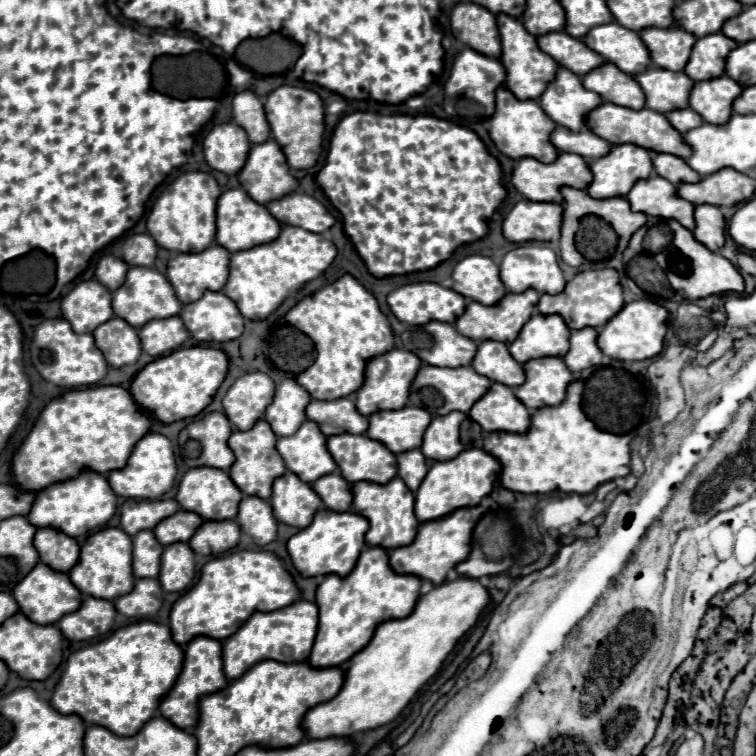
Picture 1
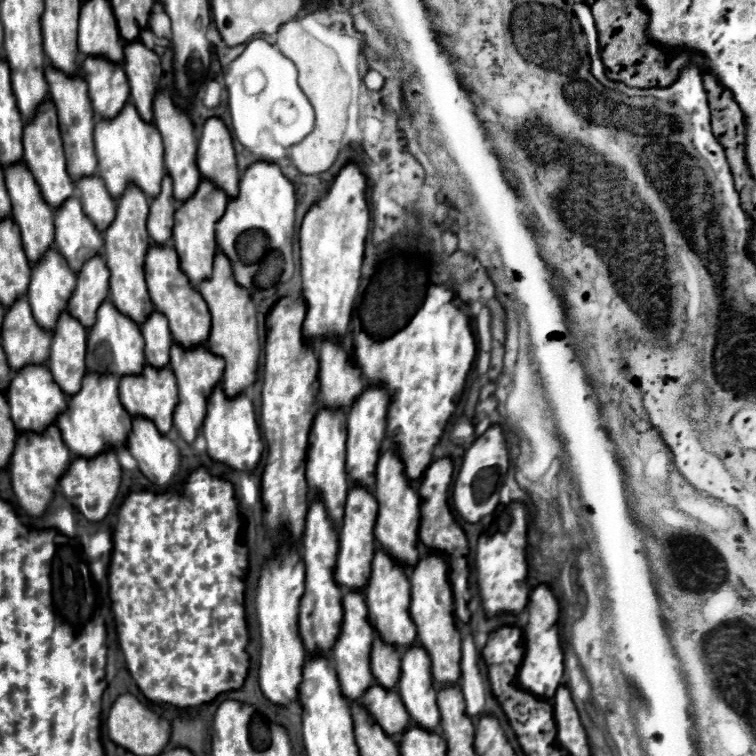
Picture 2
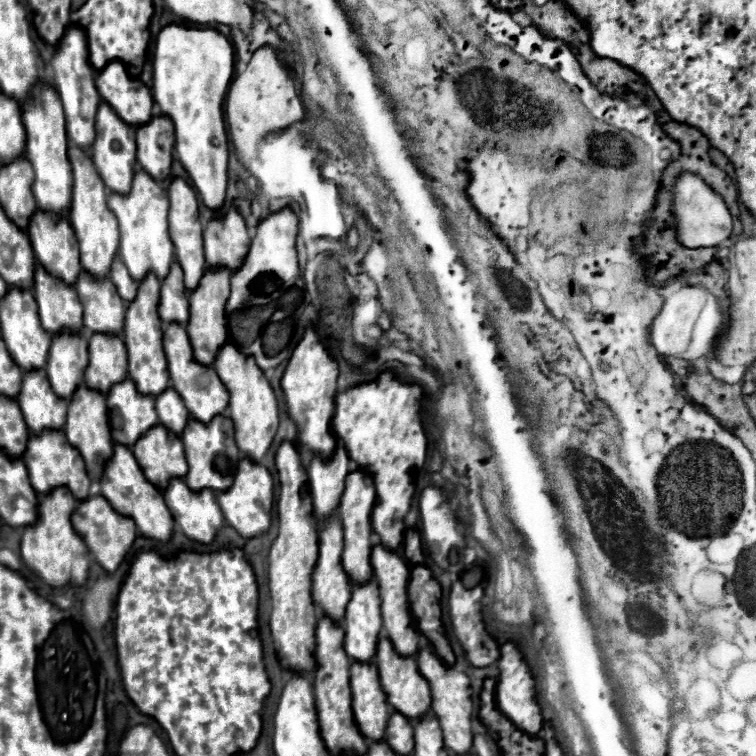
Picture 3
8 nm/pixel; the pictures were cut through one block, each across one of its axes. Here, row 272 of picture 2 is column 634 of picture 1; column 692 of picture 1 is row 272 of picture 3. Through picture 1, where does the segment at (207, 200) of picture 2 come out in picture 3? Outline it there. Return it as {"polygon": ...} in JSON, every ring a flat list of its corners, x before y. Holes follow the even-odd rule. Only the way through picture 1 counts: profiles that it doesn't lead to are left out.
{"polygon":[[206,270,200,286,188,294,190,302,190,320,186,324,186,332,194,350,196,362,204,366,214,366,214,360,218,356,218,350,228,340,228,320,226,320,226,302,230,296,230,272,228,270]]}

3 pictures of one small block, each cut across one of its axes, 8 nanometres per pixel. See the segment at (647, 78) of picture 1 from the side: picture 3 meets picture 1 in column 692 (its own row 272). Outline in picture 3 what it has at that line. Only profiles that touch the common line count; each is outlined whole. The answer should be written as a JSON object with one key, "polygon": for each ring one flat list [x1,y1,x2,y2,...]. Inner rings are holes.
{"polygon":[[80,272,80,280,74,290,84,306,84,326,90,332,116,336,124,334,126,304,110,280,94,282,86,272]]}

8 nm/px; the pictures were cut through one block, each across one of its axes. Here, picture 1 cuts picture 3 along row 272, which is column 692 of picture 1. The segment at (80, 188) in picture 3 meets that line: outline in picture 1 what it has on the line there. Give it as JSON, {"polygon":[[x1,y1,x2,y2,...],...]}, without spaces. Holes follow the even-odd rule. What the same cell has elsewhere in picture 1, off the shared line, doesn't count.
{"polygon":[[728,76,696,82,690,92,690,108,708,124,726,124,732,116,732,102,740,92,742,86]]}

